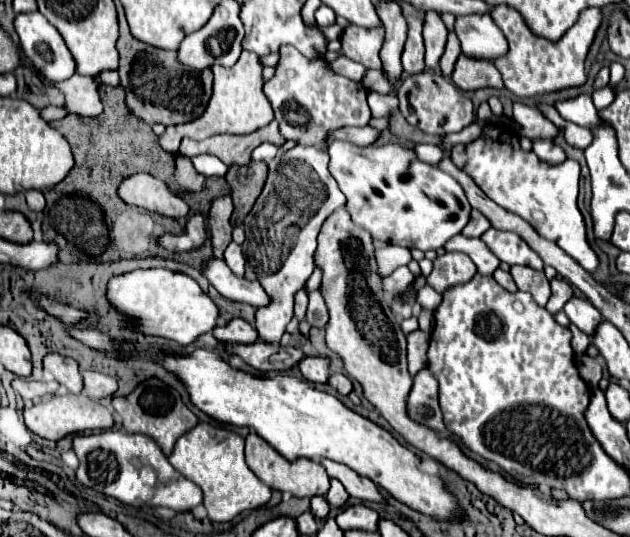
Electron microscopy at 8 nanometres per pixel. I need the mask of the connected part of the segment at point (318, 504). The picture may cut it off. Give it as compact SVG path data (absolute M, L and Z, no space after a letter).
M311 497L311 513L317 519L325 519L329 513L329 503L325 501L325 497Z

